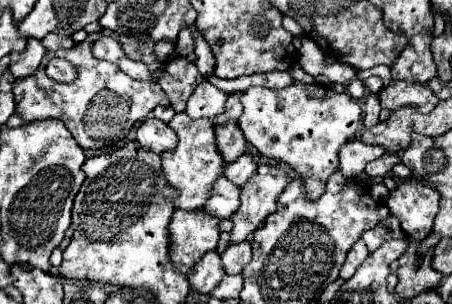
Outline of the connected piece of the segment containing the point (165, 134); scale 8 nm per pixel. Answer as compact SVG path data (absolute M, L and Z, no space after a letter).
M150 116L136 130L136 142L150 152L162 154L166 150L174 150L178 138L176 138L176 132L168 124Z

